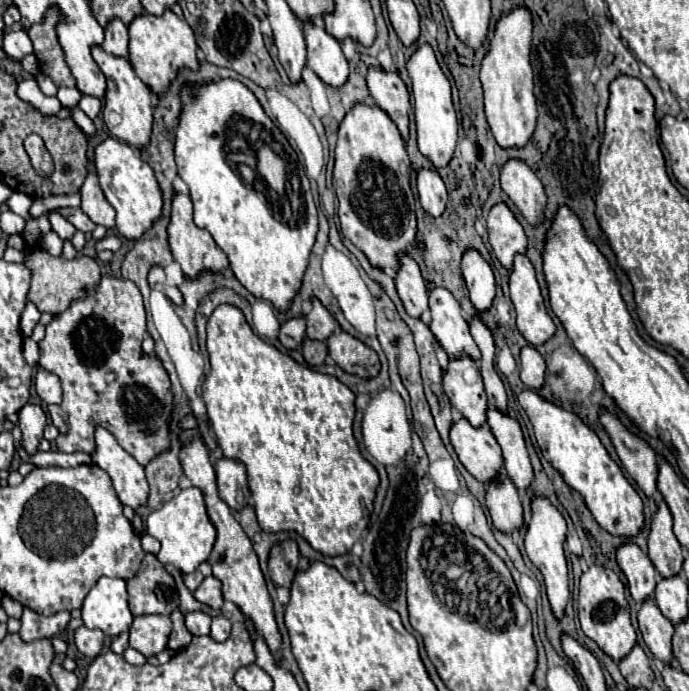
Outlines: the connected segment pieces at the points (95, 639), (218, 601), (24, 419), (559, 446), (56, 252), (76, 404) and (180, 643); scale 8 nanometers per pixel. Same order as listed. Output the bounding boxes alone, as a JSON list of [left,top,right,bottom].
[[75,626,103,658],[193,576,223,610],[19,404,45,454],[519,390,643,536],[39,232,63,256],[39,276,175,466],[167,610,191,652]]

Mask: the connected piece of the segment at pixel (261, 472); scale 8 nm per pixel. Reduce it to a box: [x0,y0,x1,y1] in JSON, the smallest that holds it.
[203,304,379,556]

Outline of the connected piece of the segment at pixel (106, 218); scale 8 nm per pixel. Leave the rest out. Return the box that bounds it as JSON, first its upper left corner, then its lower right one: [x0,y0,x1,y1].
[81,174,115,228]

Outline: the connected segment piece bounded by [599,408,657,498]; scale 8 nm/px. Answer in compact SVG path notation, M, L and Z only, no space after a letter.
M601 408L599 422L605 428L605 432L609 434L611 442L613 442L613 446L617 450L617 456L619 456L621 464L625 466L625 470L629 472L629 476L651 498L655 494L655 490L657 490L657 486L655 486L657 454L653 452L653 448L643 438L633 434L607 408Z

